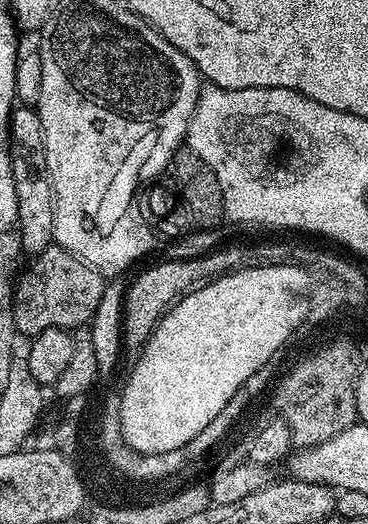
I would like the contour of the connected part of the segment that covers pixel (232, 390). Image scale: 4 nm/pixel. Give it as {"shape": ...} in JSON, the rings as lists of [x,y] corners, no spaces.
{"shape":[[[266,268],[266,272],[246,272],[246,276],[234,276],[234,280],[222,280],[222,284],[214,284],[214,288],[206,288],[206,292],[198,292],[198,296],[190,296],[190,300],[182,300],[165,313],[159,319],[154,333],[150,335],[150,341],[144,345],[138,360],[134,364],[134,369],[130,372],[130,377],[126,380],[126,385],[120,388],[122,401],[120,402],[120,430],[122,440],[127,447],[133,451],[148,455],[160,455],[162,452],[176,451],[183,446],[190,446],[193,439],[214,419],[216,414],[228,405],[240,386],[244,386],[246,380],[251,378],[254,372],[271,363],[270,355],[277,348],[282,348],[286,344],[286,339],[293,337],[293,331],[298,325],[299,318],[308,315],[310,309],[306,306],[306,292],[304,280],[293,272],[292,268]]]}

